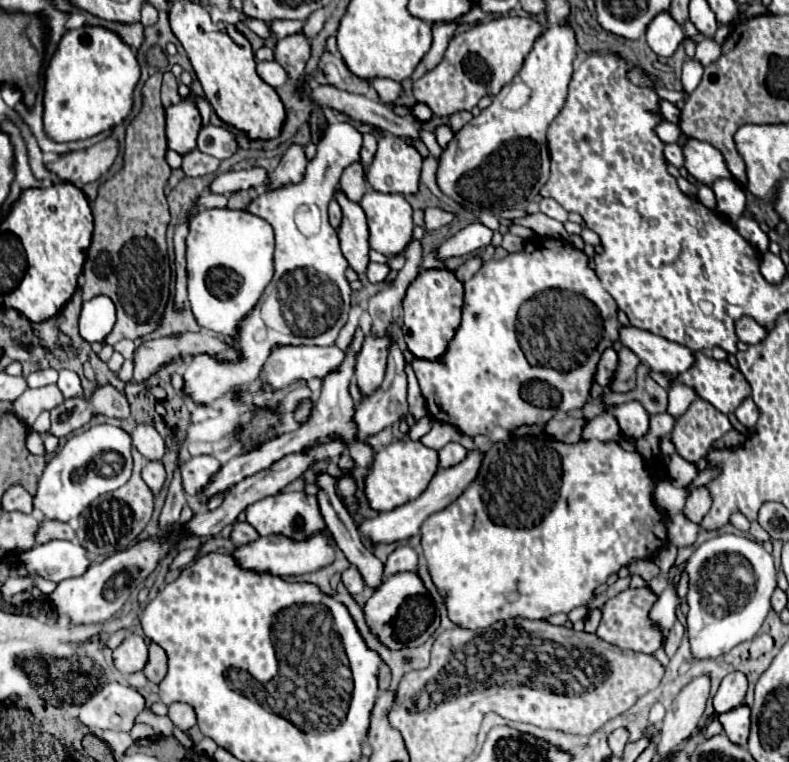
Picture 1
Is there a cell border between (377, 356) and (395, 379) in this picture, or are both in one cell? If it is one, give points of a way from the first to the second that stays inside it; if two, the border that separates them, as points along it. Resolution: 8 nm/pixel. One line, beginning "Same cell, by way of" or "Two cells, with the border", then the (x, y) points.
Two cells, with the border (363, 399), (371, 397), (379, 389), (379, 386), (381, 386), (381, 384), (383, 383), (387, 369), (388, 339), (390, 339), (391, 334), (394, 331)

